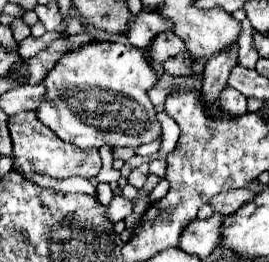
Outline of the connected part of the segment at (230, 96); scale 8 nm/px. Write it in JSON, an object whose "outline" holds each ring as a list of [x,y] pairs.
{"outline":[[[225,88],[221,94],[221,112],[229,118],[243,116],[247,112],[247,98],[233,88]]]}

